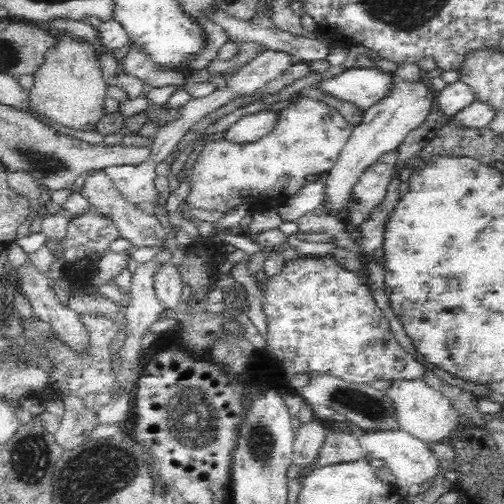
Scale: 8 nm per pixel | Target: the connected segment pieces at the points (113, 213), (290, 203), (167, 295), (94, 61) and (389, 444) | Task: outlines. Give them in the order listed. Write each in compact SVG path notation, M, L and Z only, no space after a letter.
M104 172L92 174L90 180L86 180L81 194L89 200L92 214L100 214L108 218L117 227L120 236L130 240L136 248L166 245L166 232L164 232L164 228L162 228L157 218L155 216L146 216L142 212L141 206L134 206L132 203L125 202Z
M322 172L318 180L305 183L294 195L283 198L278 213L284 223L296 222L324 202L328 190L328 176L330 172Z
M171 263L162 265L154 278L156 297L162 308L175 308L180 304L185 285L181 272Z
M65 32L62 38L54 39L54 44L44 54L44 62L38 66L33 74L34 85L28 94L30 95L30 110L34 114L44 116L51 123L61 124L74 130L88 131L88 128L95 126L104 115L107 91L107 84L100 75L100 52L99 46L84 38L78 40L71 33L67 36Z
M402 428L386 431L364 431L355 429L355 434L360 441L360 446L366 450L368 457L384 460L390 472L395 476L394 487L401 497L405 497L411 492L413 487L417 487L427 481L434 481L438 475L438 460L428 449L428 444L412 436Z

